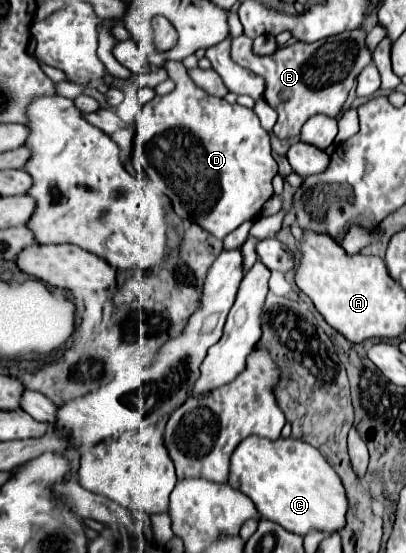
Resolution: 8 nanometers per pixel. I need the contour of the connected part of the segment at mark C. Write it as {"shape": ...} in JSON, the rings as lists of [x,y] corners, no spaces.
{"shape":[[[252,435],[242,439],[230,459],[228,485],[248,495],[262,519],[276,521],[296,535],[306,535],[312,529],[334,533],[344,527],[348,503],[340,477],[322,453],[304,441],[282,437],[268,441]]]}

